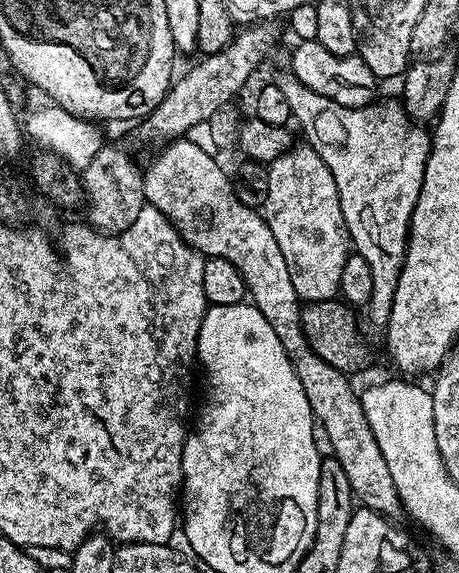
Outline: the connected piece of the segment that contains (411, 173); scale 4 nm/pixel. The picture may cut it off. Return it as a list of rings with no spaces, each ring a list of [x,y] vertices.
[[[284,70],[272,82],[286,97],[293,121],[300,123],[304,131],[307,147],[313,148],[326,162],[330,174],[334,174],[334,186],[338,186],[338,198],[342,206],[342,218],[348,227],[348,238],[355,255],[366,258],[370,266],[370,298],[366,305],[368,328],[372,332],[387,329],[390,310],[394,302],[394,290],[398,290],[398,278],[404,265],[404,255],[408,249],[408,227],[422,190],[422,178],[426,174],[428,155],[432,150],[432,138],[429,129],[413,126],[409,116],[399,101],[386,100],[382,104],[370,103],[362,108],[344,107],[325,95],[310,90],[304,83],[298,82],[292,73]]]

